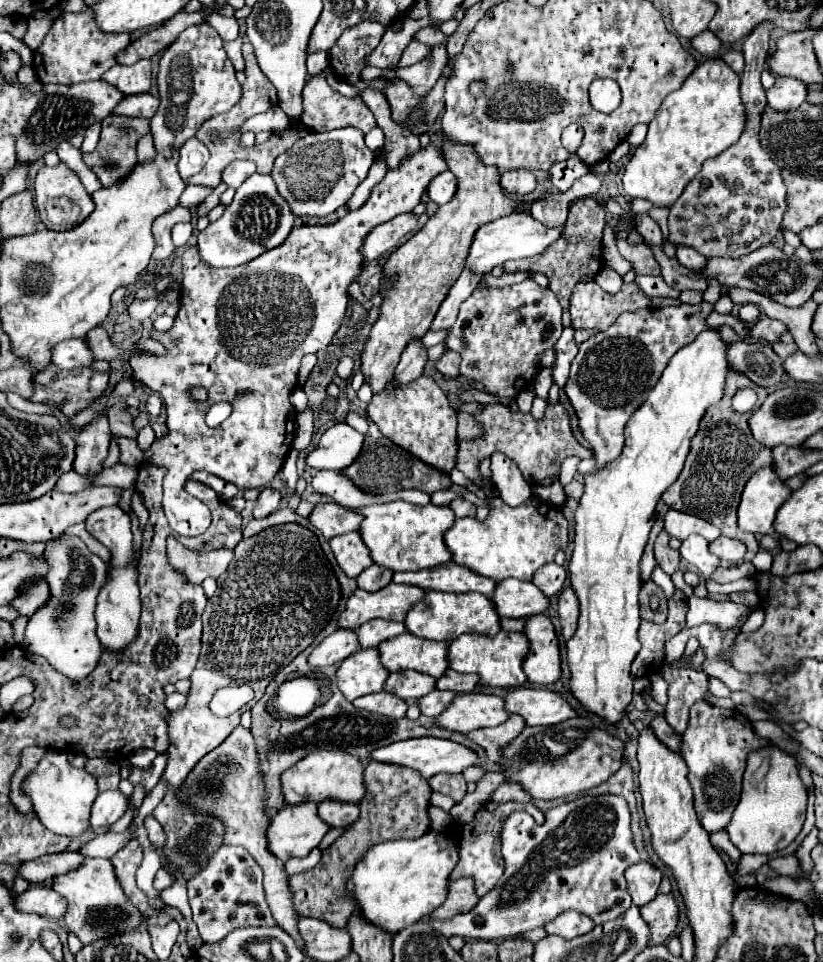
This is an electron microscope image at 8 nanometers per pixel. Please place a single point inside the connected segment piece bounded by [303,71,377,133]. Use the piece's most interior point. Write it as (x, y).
(326, 109)

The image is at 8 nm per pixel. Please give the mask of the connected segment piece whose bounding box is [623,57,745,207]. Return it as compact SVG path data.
M717 57L707 59L687 77L681 89L665 97L655 119L649 123L649 133L645 141L635 149L631 161L625 167L625 175L623 175L625 193L629 197L647 199L657 207L671 207L683 193L685 185L699 173L705 159L717 157L721 151L725 151L725 147L737 143L743 125L745 125L745 109L739 97L739 75L721 59Z

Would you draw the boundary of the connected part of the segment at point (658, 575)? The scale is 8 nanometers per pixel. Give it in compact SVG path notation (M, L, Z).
M656 566L655 570L653 571L652 580L663 589L668 600L672 599L676 587L670 576L661 570L659 566Z

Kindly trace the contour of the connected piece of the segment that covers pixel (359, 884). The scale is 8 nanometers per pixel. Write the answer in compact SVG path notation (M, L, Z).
M429 831L413 841L385 841L371 847L363 855L345 889L355 899L355 905L367 923L373 923L389 935L395 935L427 917L445 901L449 873L457 861L457 843L439 831Z

